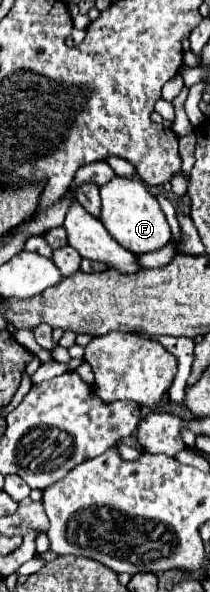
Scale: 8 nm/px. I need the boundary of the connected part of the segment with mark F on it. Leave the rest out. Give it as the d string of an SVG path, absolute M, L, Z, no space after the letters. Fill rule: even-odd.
M114 177L112 181L100 187L100 197L102 197L100 221L124 249L132 253L150 253L162 249L172 239L170 225L166 221L164 211L160 209L160 203L156 201L154 195L150 195L150 191L140 179Z

